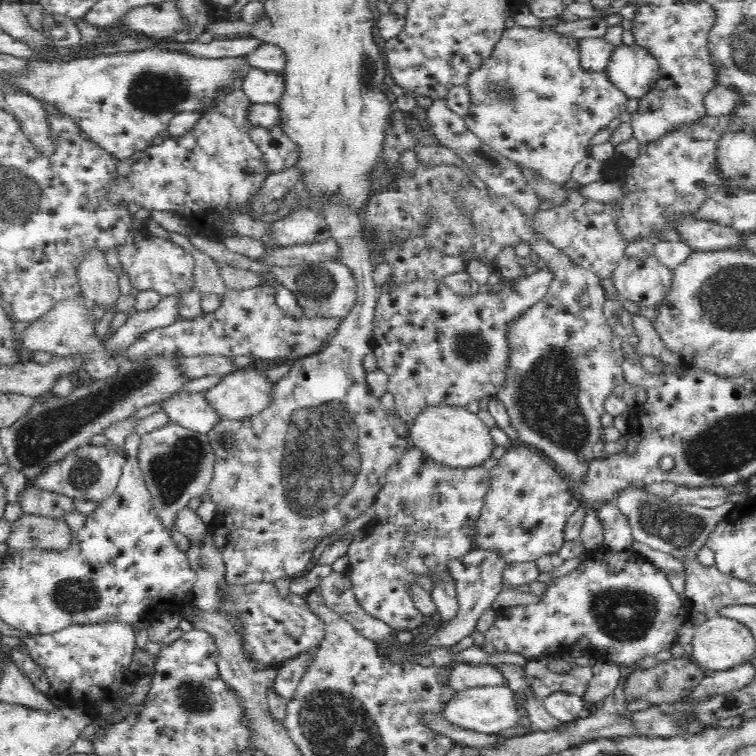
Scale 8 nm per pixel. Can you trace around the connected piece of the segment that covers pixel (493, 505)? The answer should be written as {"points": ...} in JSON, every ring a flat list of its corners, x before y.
{"points":[[516,442,507,445,506,454,488,472,489,482,484,496,484,505,476,518,476,523,473,523,473,534,470,536,468,552,482,550,494,553,496,557,504,561,506,566,523,562,538,562,547,554,558,553,566,540,568,520,580,502,573,495,571,481,558,474,557,470,550,466,548,459,539,451]]}

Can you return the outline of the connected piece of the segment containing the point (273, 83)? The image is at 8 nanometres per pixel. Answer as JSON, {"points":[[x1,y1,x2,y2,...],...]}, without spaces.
{"points":[[252,67,242,88,254,105,276,104,284,96,286,83,283,73]]}

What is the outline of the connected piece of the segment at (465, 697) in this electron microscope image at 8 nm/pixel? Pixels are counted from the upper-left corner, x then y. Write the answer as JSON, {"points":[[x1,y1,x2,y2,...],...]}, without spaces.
{"points":[[476,686,464,689,455,694,441,707,440,716,448,724,458,726,476,734,498,733,506,728,514,727,519,719,516,709,517,699,507,686]]}

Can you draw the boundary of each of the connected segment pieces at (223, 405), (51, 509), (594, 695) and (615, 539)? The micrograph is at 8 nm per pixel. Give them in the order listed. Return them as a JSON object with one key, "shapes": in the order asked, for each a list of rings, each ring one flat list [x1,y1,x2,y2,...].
{"shapes":[[[234,370,205,393,222,418,250,418,271,405,275,383,266,370]],[[26,482,24,490,20,490,17,503,22,507,23,514,40,514,60,519,64,519,74,508,73,500,68,496,42,489,29,482]],[[598,657,593,668,593,679,584,694,585,702,598,705,606,695,614,694,616,688,623,682,620,667,617,663]],[[617,502,600,505,595,512,604,526,604,547,613,553,632,549,634,534,627,517,620,511]]]}

